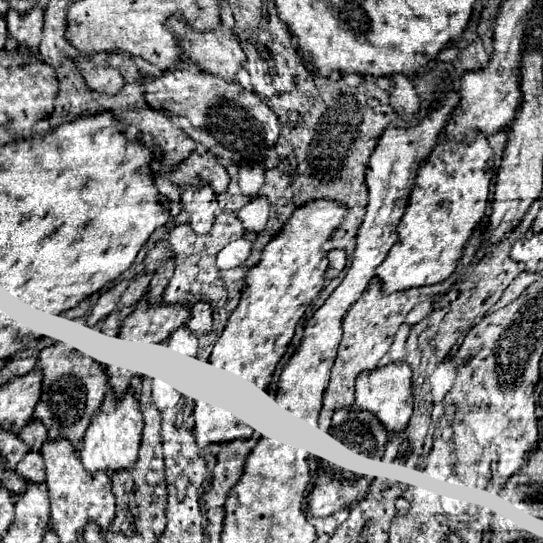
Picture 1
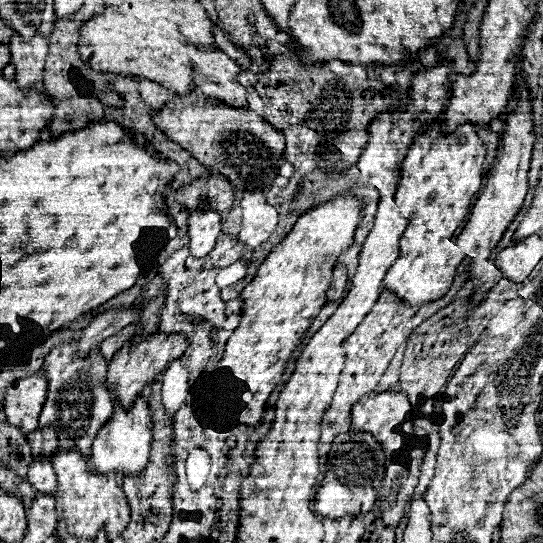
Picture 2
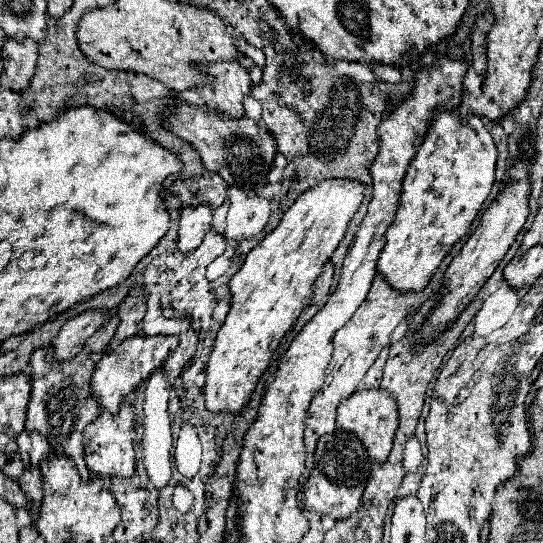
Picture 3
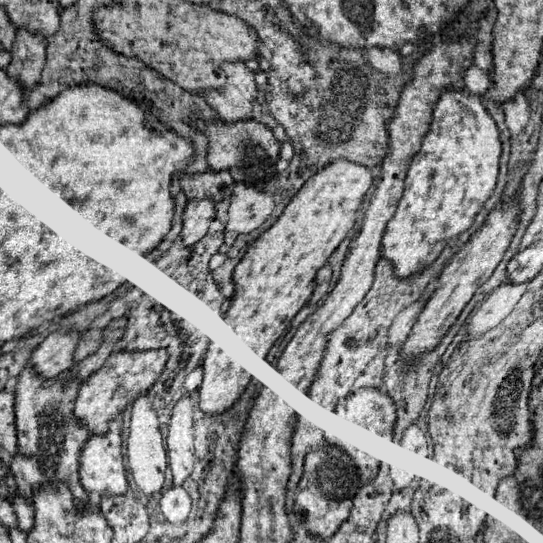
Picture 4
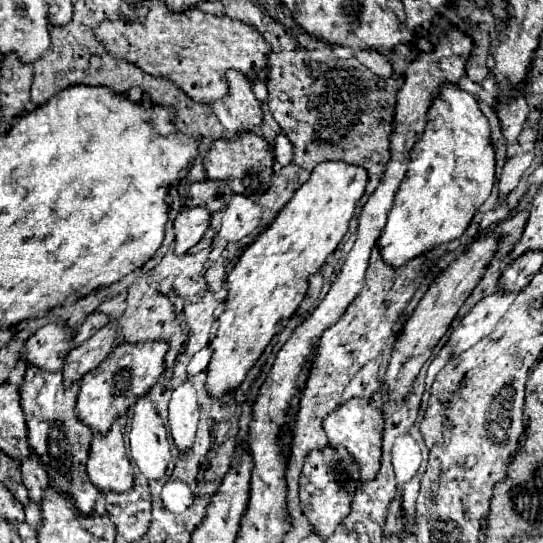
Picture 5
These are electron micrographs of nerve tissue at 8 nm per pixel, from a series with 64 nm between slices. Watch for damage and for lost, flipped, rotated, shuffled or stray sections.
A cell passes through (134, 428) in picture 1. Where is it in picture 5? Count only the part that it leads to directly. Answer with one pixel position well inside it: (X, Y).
(108, 467)

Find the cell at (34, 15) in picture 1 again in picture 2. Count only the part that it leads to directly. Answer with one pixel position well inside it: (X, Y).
(30, 57)

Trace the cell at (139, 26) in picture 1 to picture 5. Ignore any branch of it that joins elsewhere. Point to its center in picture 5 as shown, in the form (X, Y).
(195, 50)

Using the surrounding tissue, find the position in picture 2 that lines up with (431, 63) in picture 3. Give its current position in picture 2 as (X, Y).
(422, 57)

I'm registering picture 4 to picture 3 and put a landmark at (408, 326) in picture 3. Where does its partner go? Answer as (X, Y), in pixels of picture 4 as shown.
(412, 321)

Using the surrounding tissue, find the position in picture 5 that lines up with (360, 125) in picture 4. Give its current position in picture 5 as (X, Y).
(354, 133)

